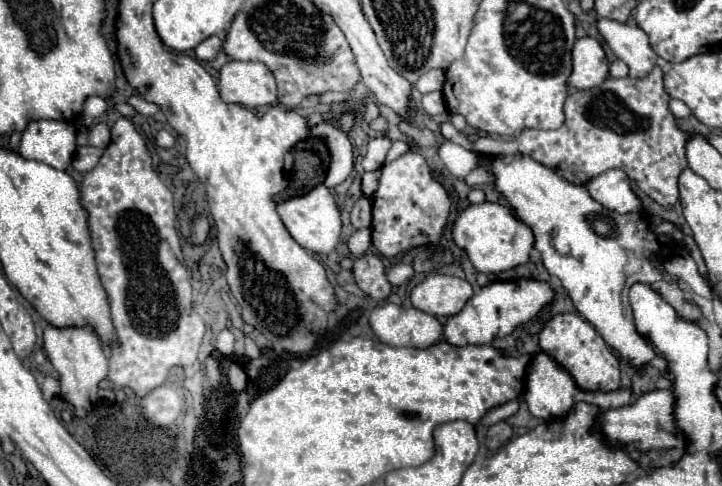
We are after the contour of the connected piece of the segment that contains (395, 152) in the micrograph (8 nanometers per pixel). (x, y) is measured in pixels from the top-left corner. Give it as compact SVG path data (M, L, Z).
M394 140L394 142L392 142L392 148L390 148L388 156L386 156L386 162L392 162L394 158L404 156L404 154L406 154L406 152L410 152L410 150L412 150L410 142L404 142L404 140Z

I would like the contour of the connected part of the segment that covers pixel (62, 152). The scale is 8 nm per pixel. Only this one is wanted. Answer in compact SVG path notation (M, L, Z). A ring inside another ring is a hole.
M30 120L20 138L18 154L26 160L46 162L56 170L66 170L76 150L76 128L68 122Z

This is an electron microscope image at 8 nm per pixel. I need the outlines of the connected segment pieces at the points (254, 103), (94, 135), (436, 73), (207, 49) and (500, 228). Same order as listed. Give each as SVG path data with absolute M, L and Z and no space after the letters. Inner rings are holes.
M226 62L220 68L218 88L228 104L246 108L276 104L276 82L262 62Z
M98 124L98 126L90 128L88 144L96 146L96 148L106 148L110 144L110 130L108 130L108 126L106 124Z
M436 68L436 70L430 70L426 72L418 82L416 82L416 90L424 90L424 94L428 92L434 92L434 90L442 90L444 86L444 70Z
M210 36L210 38L202 40L202 42L196 46L196 56L198 56L198 60L208 62L208 60L216 58L216 54L218 54L220 50L222 50L222 40L220 40L218 36Z
M482 202L468 206L454 222L452 228L454 242L466 250L470 262L478 272L502 272L512 270L528 262L528 254L534 248L534 232L518 220L512 210L498 202Z

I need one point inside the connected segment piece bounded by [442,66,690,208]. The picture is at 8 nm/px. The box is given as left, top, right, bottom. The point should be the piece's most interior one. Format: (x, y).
(625, 123)

